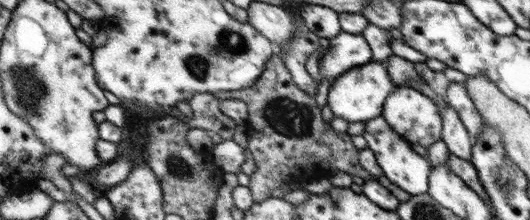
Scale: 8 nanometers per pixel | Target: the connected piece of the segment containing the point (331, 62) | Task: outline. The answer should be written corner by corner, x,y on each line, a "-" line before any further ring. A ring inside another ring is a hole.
341,31
336,36
329,37
329,43
328,50
322,52
321,59
319,60
319,70
331,83
334,82
334,79
340,73
372,61
372,49
361,34
353,35

